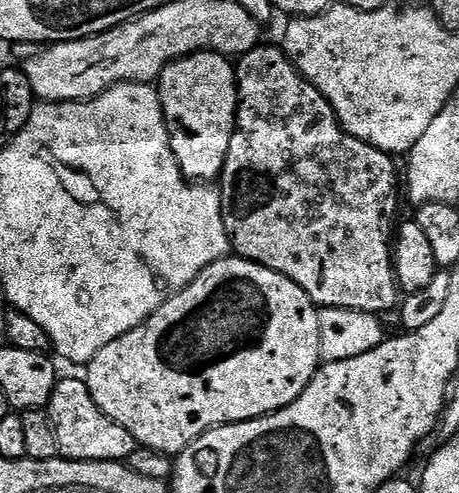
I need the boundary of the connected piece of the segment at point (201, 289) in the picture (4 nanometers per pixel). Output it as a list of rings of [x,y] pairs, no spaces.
[[[241,257],[217,259],[215,263],[208,265],[208,269],[201,271],[179,295],[172,296],[159,311],[153,311],[146,322],[141,323],[136,330],[129,331],[116,341],[104,345],[104,349],[96,353],[94,360],[85,364],[84,378],[92,393],[92,401],[96,401],[96,405],[100,405],[102,412],[112,417],[112,421],[116,421],[116,425],[124,425],[124,429],[132,433],[139,447],[159,451],[161,455],[177,457],[182,454],[184,448],[192,445],[192,441],[196,441],[213,427],[222,427],[225,423],[243,423],[249,419],[259,419],[261,415],[270,415],[273,411],[292,405],[292,401],[302,396],[304,389],[314,379],[314,374],[318,372],[323,362],[320,353],[318,312],[319,308],[308,297],[308,293],[304,293],[304,289],[296,285],[296,281],[264,265],[254,263],[250,259]]]

